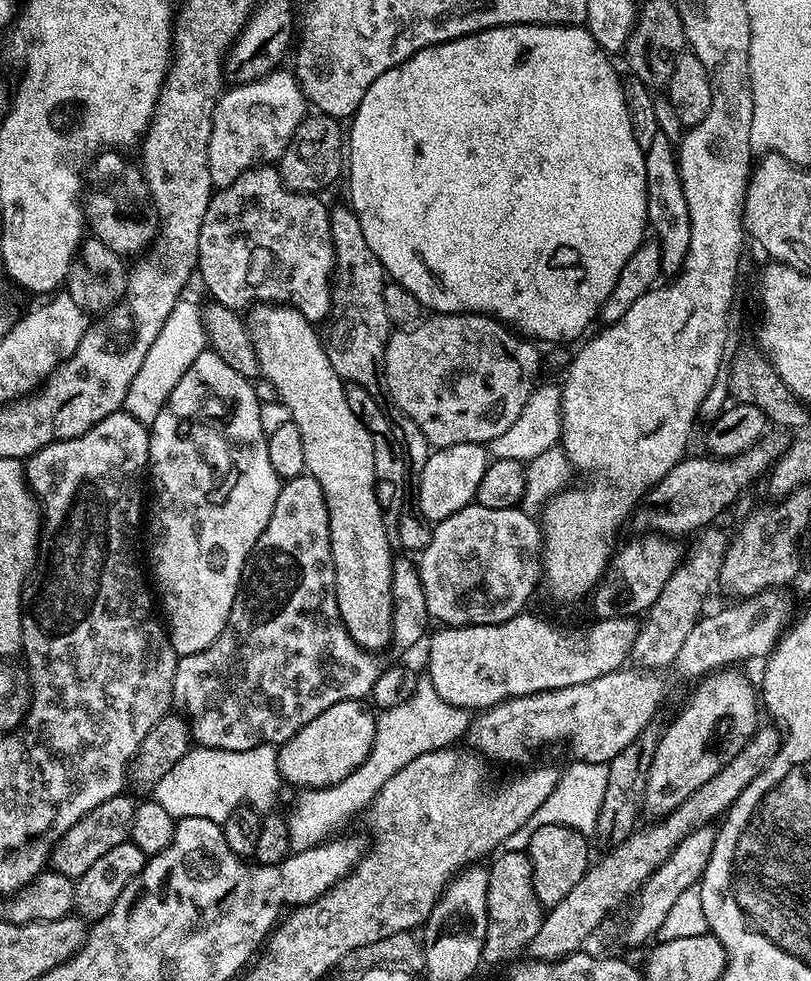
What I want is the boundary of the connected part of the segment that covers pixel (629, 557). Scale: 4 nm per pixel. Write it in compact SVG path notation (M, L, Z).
M640 534L637 540L630 541L624 549L621 547L608 561L604 577L590 593L592 608L597 612L595 615L605 620L615 616L636 618L647 613L652 603L659 598L670 574L674 574L674 570L680 565L682 548L680 552L676 544L679 543L675 539L663 534Z

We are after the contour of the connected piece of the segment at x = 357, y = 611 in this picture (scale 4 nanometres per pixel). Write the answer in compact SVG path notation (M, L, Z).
M257 304L246 312L246 323L248 332L252 336L253 348L256 351L258 366L260 367L259 375L268 379L268 384L274 391L280 395L282 403L288 407L287 415L298 426L298 434L302 434L302 451L306 454L306 462L304 463L307 475L315 478L318 486L322 486L322 494L326 502L326 510L328 511L328 529L330 530L330 554L332 555L332 565L334 566L334 578L336 579L336 601L338 602L338 610L342 622L346 626L346 630L350 634L350 638L354 638L354 642L358 642L360 648L365 648L368 652L379 653L379 648L388 648L392 643L392 611L394 610L394 602L392 601L392 566L394 563L394 555L392 556L393 541L386 534L386 526L382 522L382 510L378 502L378 494L376 493L376 471L374 470L374 442L370 438L370 434L366 430L366 426L362 426L362 422L358 418L358 414L354 414L354 410L350 410L350 402L346 402L346 384L341 380L340 375L334 370L334 366L330 366L330 358L328 351L324 348L324 340L315 332L313 321L307 320L297 308L290 308L286 304Z

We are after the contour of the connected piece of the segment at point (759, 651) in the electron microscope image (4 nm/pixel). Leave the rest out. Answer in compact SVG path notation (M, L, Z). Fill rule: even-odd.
M788 590L760 592L756 596L732 602L729 608L724 608L721 612L710 612L701 615L694 630L686 634L686 642L682 642L682 650L678 650L675 662L677 669L681 668L686 675L696 676L695 678L703 678L709 672L739 665L739 660L767 657L794 616L792 596Z

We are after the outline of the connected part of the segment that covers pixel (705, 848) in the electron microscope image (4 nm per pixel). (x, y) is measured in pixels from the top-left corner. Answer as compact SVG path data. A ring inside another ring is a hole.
M713 825L695 828L686 839L675 847L674 854L654 872L627 905L624 924L620 936L628 946L638 946L659 933L666 915L670 912L676 899L683 891L695 887L704 875L709 864L710 854L713 853L717 829Z

